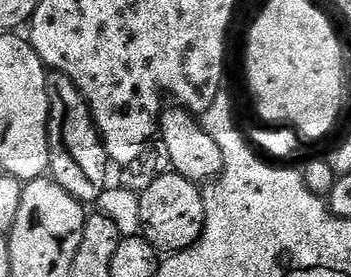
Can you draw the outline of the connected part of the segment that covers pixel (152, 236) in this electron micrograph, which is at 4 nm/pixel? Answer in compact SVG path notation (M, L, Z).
M165 171L165 176L156 176L144 192L139 193L142 206L140 235L145 236L161 254L181 252L193 248L200 240L204 229L204 193L201 185L182 178L177 172Z

